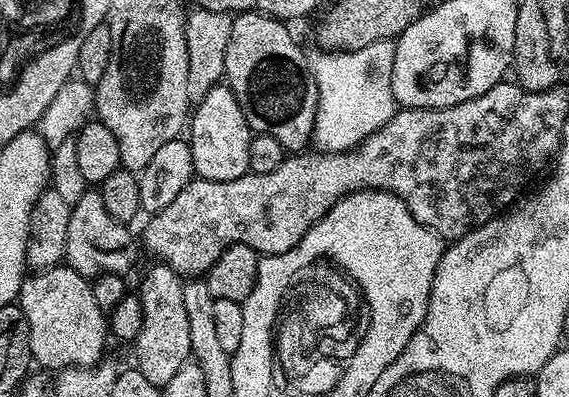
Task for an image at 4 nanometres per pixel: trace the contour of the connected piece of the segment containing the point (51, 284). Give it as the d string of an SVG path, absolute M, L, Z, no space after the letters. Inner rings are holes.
M60 263L51 269L40 269L24 276L23 285L17 294L17 304L28 321L32 358L36 362L40 361L44 365L42 366L44 370L58 371L68 367L90 367L104 360L103 348L106 347L107 341L109 342L108 318L94 299L92 282L82 277L70 265Z

